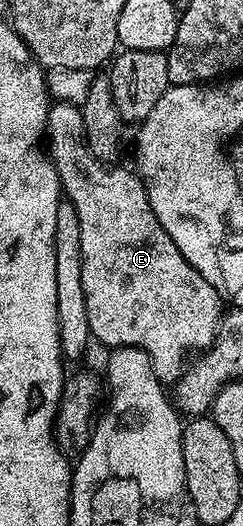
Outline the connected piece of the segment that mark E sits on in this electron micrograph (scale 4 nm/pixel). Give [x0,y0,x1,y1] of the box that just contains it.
[44,101,222,383]

